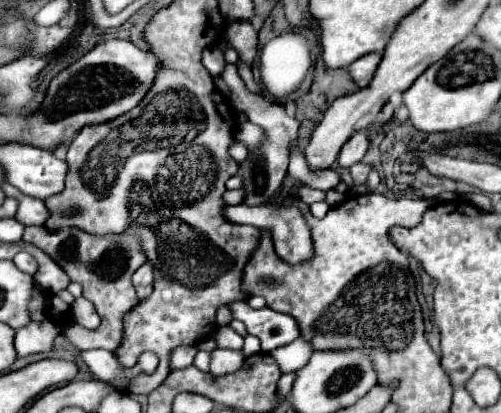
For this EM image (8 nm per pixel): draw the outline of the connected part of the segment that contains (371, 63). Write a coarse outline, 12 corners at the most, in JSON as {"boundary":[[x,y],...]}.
{"boundary":[[380,53],[356,59],[348,67],[360,89],[370,83],[380,59]]}

